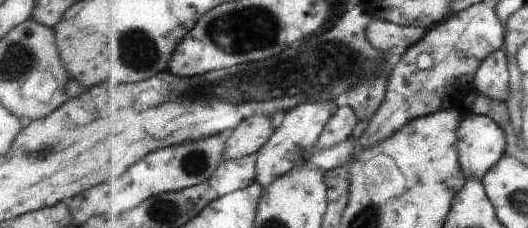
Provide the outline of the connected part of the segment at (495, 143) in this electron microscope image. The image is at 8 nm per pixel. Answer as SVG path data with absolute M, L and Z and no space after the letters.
M466 111L459 150L466 175L483 180L508 154L508 132L492 117Z

